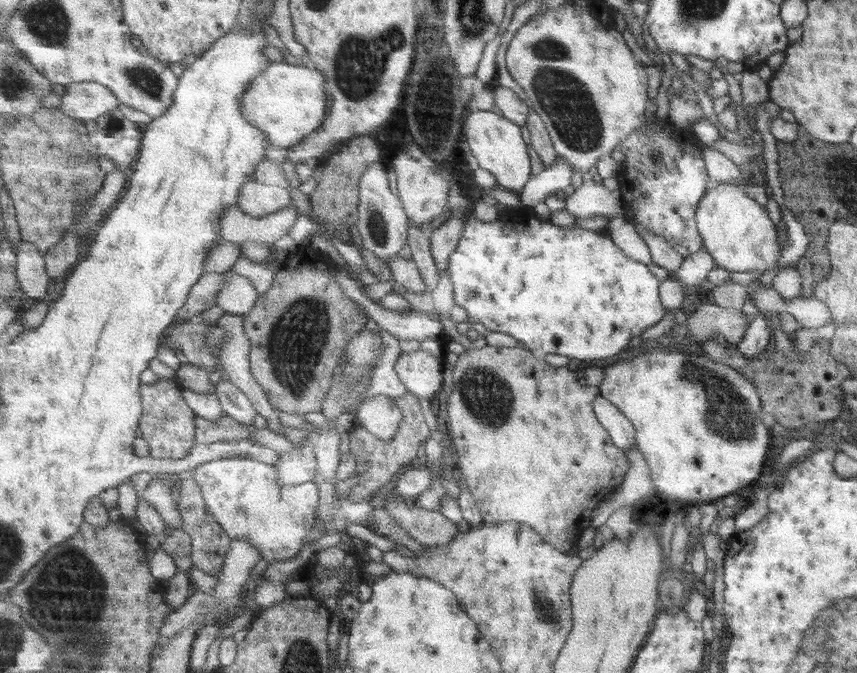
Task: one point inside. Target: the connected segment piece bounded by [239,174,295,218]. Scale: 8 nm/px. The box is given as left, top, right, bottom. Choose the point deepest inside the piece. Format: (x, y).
(258, 199)

